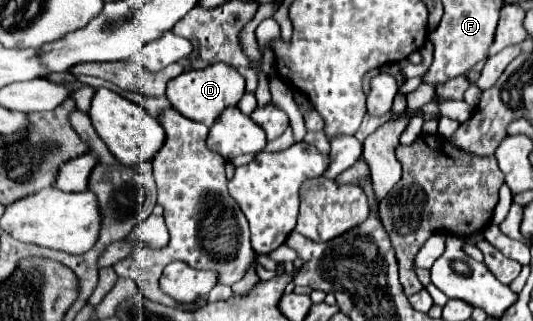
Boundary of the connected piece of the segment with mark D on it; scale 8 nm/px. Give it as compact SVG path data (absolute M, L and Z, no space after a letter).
M213 63L205 69L191 69L183 71L179 77L169 81L167 85L167 99L171 101L171 107L177 109L181 115L203 121L203 125L213 125L213 121L221 115L221 111L229 105L237 105L239 99L245 93L245 79L239 75L237 69L225 65L225 63Z

